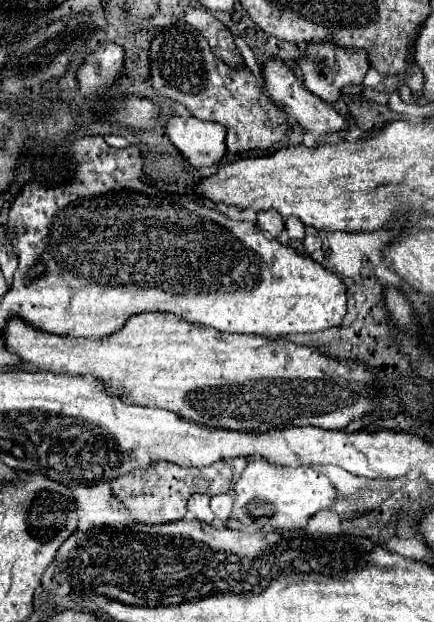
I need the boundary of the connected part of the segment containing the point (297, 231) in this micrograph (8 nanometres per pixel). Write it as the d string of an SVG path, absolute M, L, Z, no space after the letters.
M290 217L290 219L286 219L286 231L288 231L290 239L300 239L302 241L306 227L296 217Z

